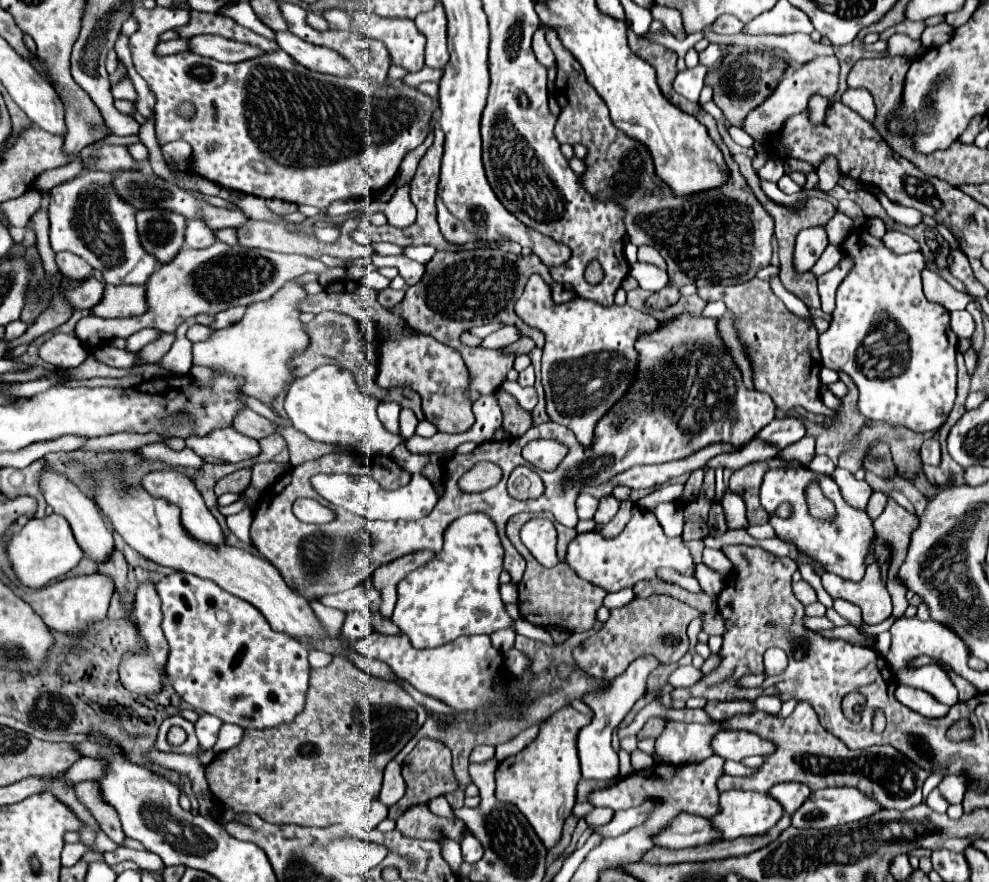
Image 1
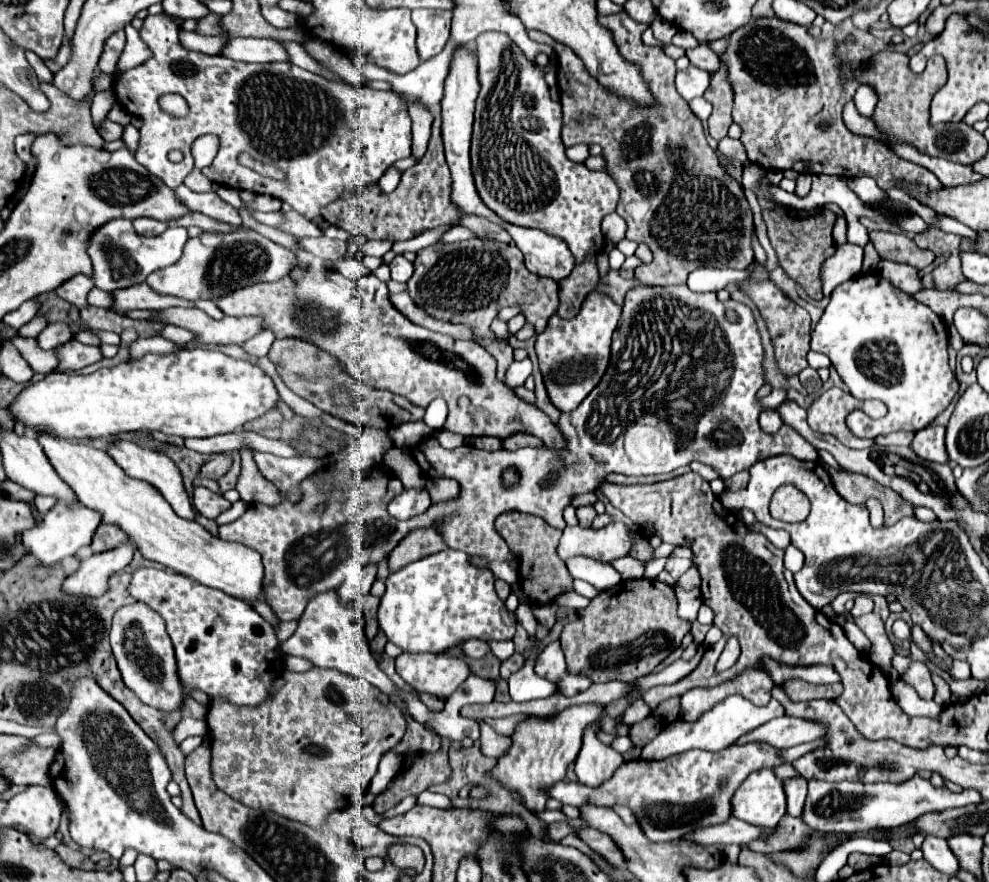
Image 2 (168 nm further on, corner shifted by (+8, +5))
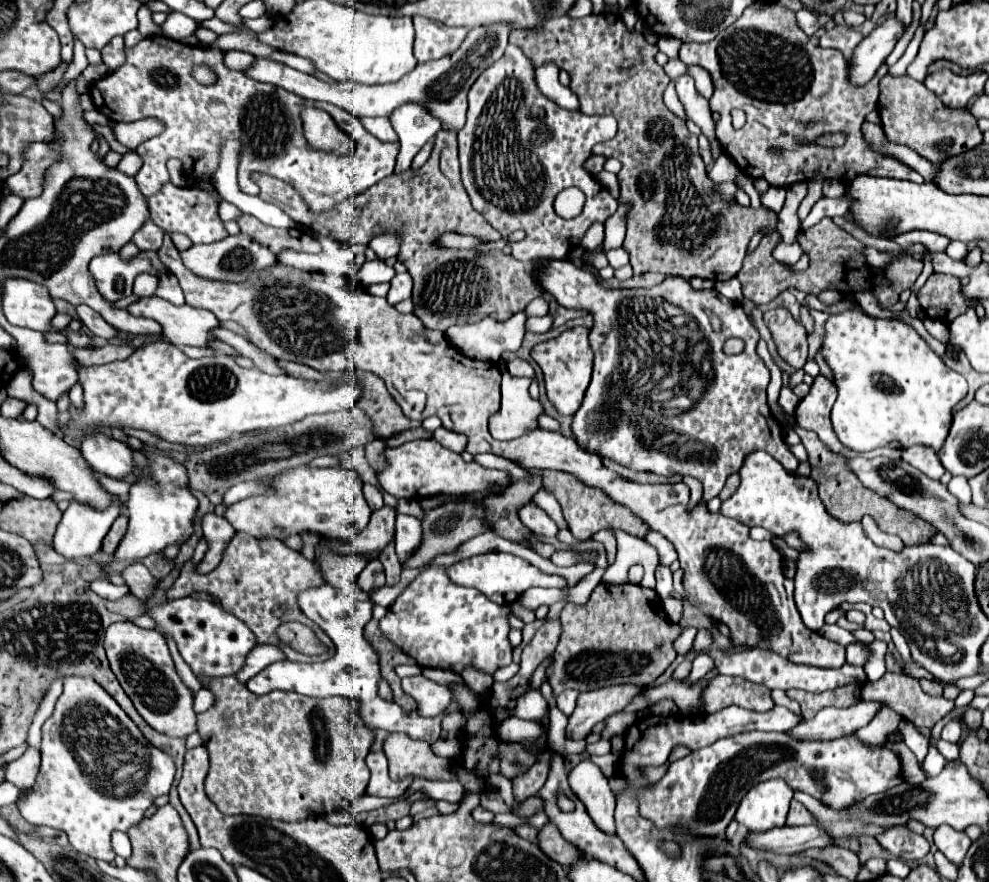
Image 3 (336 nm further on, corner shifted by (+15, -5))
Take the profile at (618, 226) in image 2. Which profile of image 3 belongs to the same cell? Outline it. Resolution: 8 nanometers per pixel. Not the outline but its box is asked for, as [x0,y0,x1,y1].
[581,223,605,249]

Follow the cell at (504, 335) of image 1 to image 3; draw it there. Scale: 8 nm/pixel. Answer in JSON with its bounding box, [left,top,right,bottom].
[525,313,553,333]

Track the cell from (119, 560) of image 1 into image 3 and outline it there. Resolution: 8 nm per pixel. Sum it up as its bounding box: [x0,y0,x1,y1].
[103,513,127,553]

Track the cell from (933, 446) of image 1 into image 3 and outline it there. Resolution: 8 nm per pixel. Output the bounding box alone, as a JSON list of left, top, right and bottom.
[903,445,945,479]

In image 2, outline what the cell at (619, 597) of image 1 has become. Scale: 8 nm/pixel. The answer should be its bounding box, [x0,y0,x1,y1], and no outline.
[555,591,590,609]

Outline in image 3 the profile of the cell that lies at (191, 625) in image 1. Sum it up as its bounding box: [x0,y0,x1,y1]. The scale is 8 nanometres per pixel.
[149,597,255,679]

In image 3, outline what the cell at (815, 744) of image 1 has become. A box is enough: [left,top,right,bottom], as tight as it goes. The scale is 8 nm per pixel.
[771,689,801,713]

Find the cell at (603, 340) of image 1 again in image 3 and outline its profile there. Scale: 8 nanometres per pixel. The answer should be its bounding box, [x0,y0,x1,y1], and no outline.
[531,327,593,415]

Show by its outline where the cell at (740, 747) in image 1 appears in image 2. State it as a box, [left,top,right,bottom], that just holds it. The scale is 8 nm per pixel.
[732,715,824,749]

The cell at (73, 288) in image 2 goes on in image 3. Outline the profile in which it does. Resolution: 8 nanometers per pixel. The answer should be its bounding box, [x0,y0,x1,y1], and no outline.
[75,305,119,341]

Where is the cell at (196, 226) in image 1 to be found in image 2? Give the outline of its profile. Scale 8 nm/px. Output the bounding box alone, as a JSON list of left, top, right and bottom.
[86,219,188,291]

